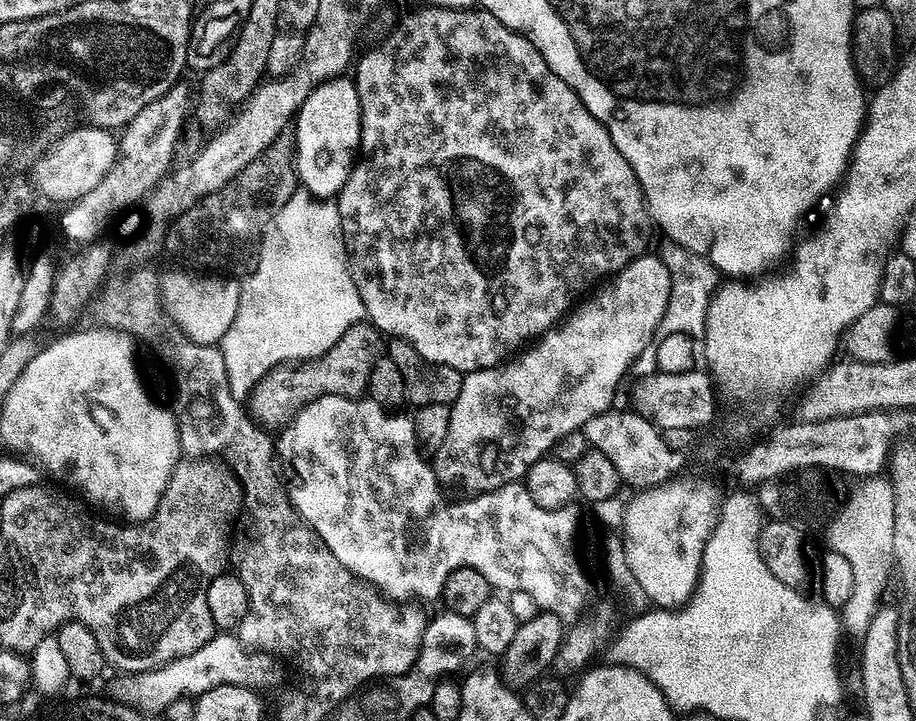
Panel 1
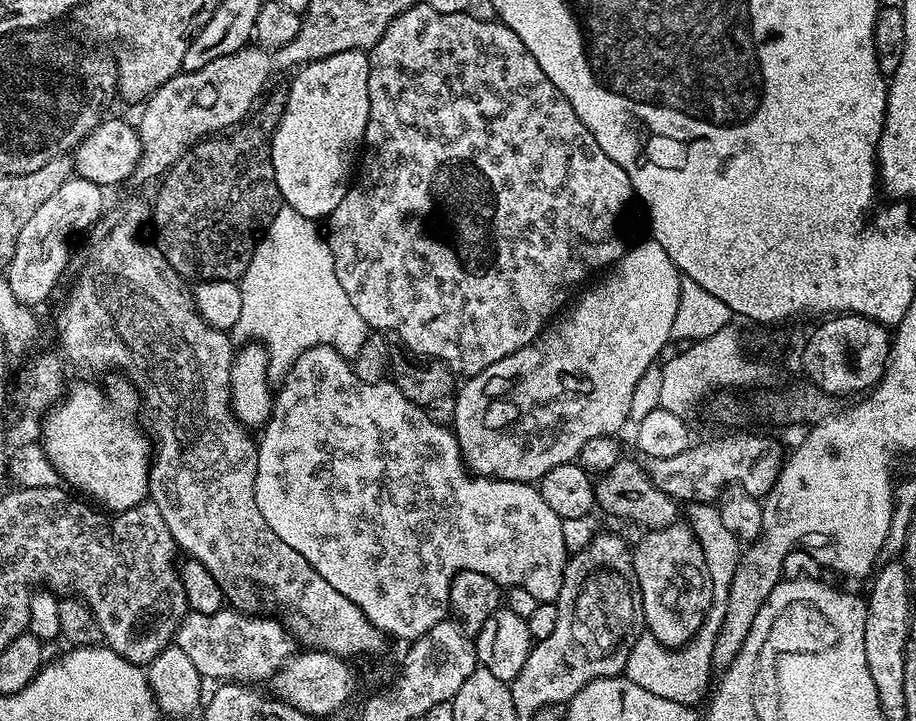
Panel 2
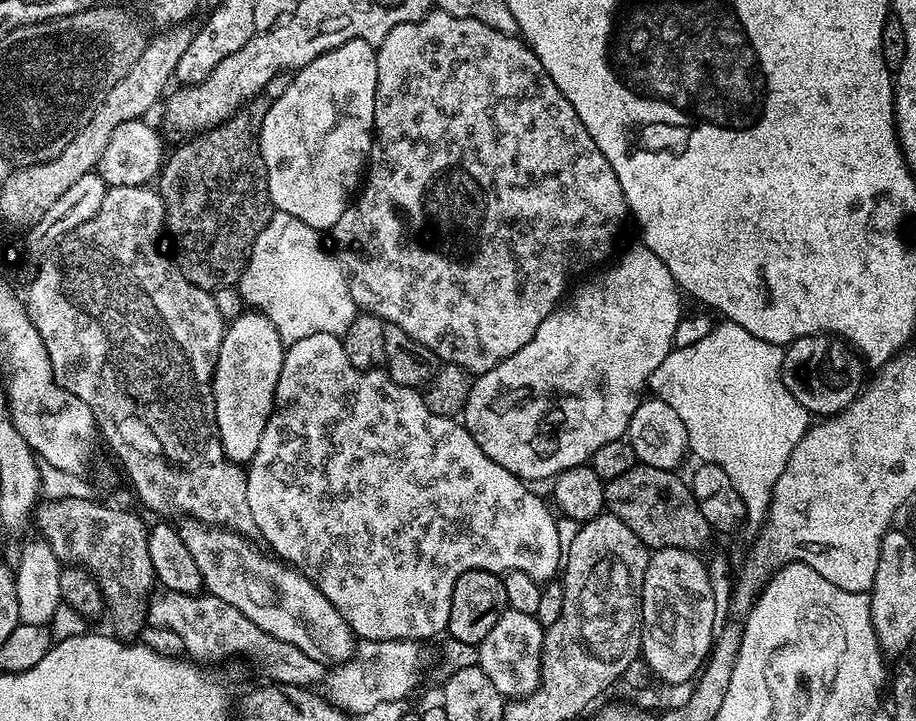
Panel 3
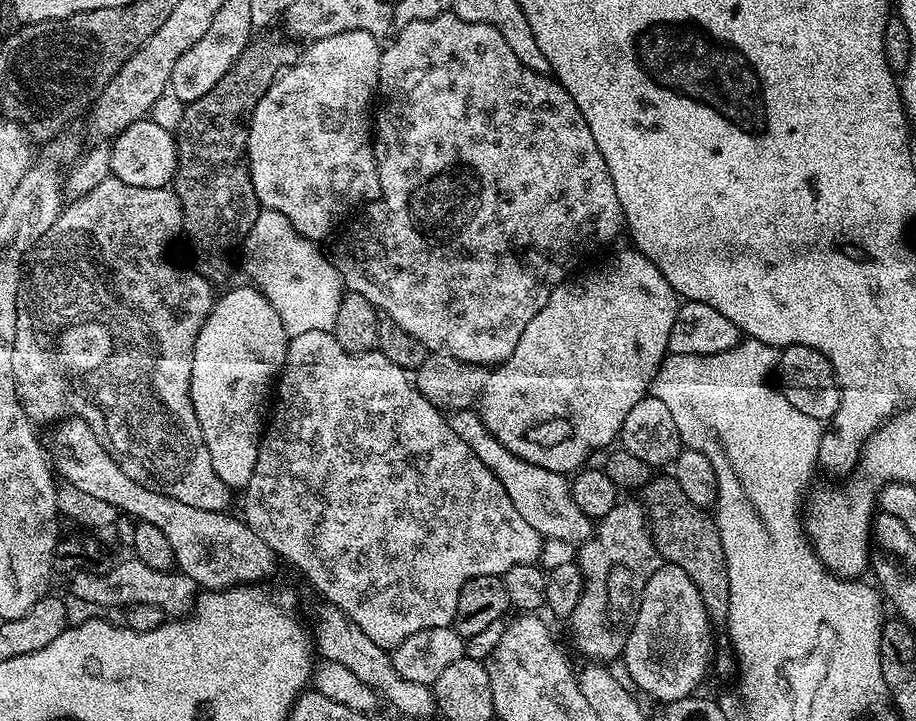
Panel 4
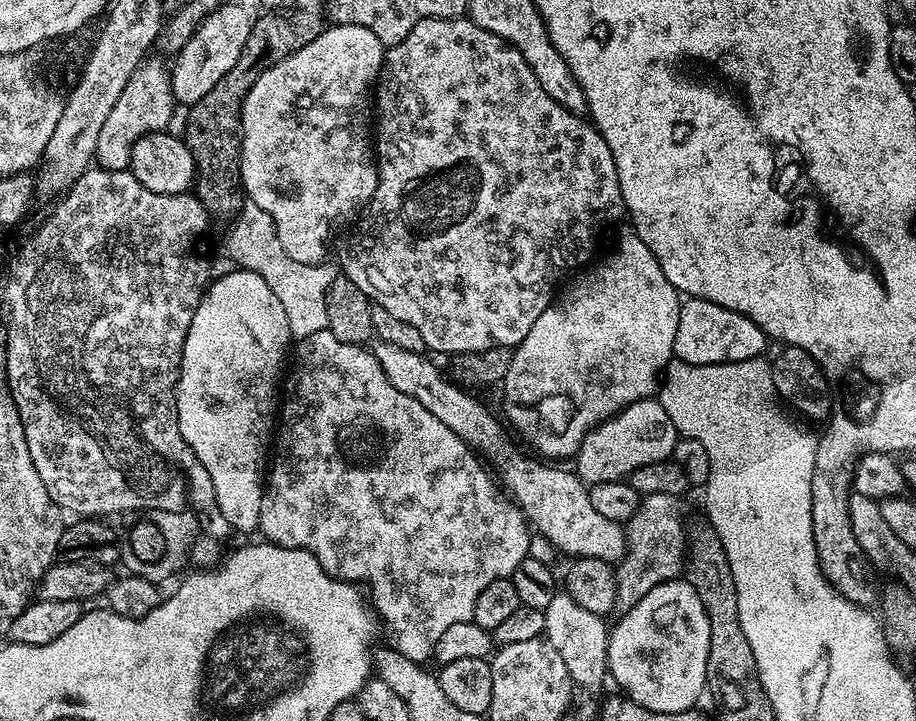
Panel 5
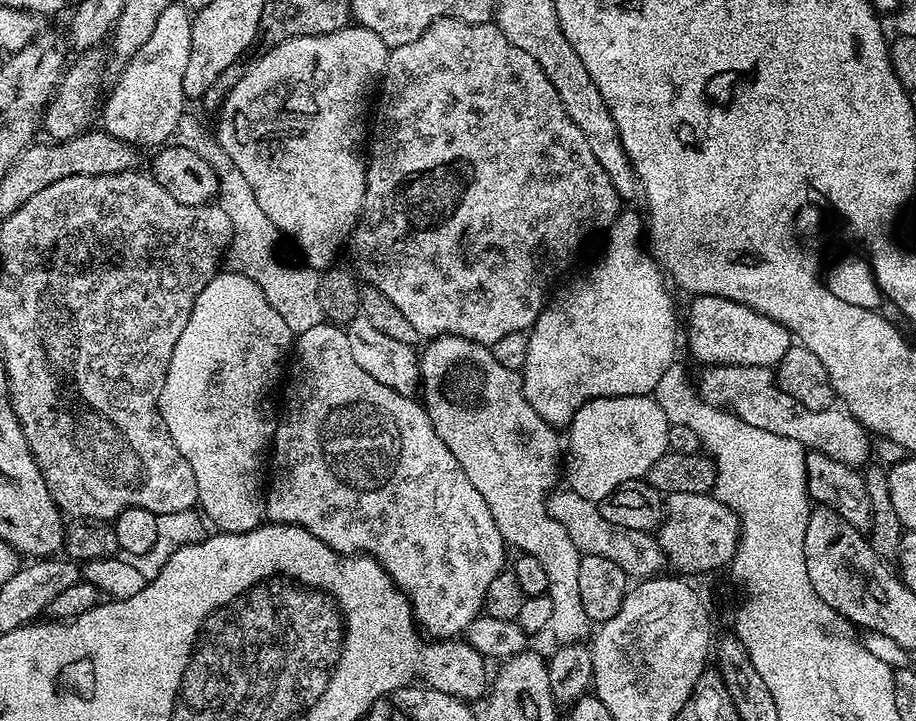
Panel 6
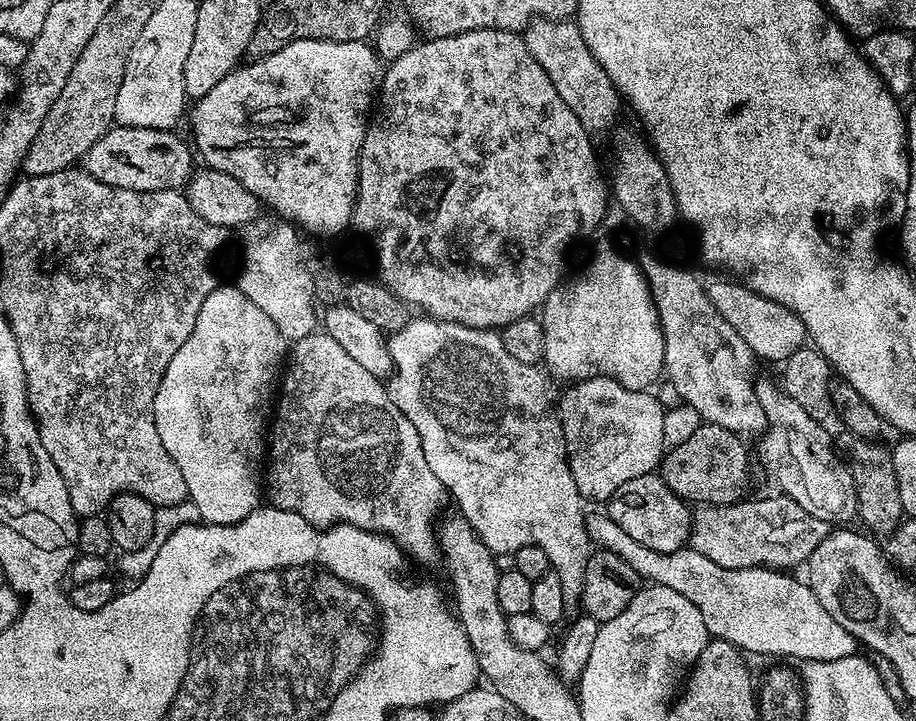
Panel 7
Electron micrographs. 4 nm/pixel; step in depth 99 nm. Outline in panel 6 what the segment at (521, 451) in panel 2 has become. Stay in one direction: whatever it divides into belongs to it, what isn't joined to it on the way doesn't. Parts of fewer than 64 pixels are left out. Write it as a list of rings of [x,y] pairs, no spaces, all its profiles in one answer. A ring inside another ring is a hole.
[[[621,210],[606,229],[608,241],[600,261],[569,288],[553,295],[527,333],[528,349],[522,369],[524,396],[548,424],[568,426],[588,400],[604,396],[649,396],[676,356],[676,308],[664,285],[665,273],[652,259],[642,239],[642,220]]]

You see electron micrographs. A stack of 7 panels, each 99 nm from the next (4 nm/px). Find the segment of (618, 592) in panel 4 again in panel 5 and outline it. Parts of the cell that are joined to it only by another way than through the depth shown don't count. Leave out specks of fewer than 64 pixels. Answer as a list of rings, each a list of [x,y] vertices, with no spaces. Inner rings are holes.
[[[650,494],[641,499],[635,514],[626,521],[626,564],[632,568],[626,569],[624,576],[622,572],[619,577],[618,584],[623,591],[625,588],[628,592],[639,593],[645,586],[681,575],[686,564],[686,528],[684,532],[684,512],[680,503],[670,494]]]

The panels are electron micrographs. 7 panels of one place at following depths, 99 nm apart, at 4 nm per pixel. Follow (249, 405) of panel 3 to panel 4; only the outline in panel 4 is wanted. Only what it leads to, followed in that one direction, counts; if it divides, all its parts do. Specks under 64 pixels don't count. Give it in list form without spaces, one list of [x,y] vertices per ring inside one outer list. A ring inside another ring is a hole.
[[[247,287],[232,288],[221,300],[219,297],[213,303],[206,322],[196,336],[192,369],[188,375],[188,393],[206,442],[206,450],[210,450],[210,462],[229,490],[244,489],[254,474],[270,401],[274,396],[274,385],[284,369],[290,339],[288,331],[282,326],[282,318],[278,318],[278,310],[270,306],[259,288]]]

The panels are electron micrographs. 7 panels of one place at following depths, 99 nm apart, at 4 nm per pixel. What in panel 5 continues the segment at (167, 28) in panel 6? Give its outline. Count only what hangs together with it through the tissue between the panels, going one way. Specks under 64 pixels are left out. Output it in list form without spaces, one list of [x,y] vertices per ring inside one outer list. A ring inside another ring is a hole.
[[[145,59],[143,64],[136,67],[130,82],[126,82],[126,90],[122,90],[122,98],[114,102],[114,110],[110,110],[106,123],[98,133],[94,160],[101,168],[111,172],[125,171],[134,142],[151,132],[163,132],[167,129],[174,107],[170,68],[167,63],[152,59]]]

